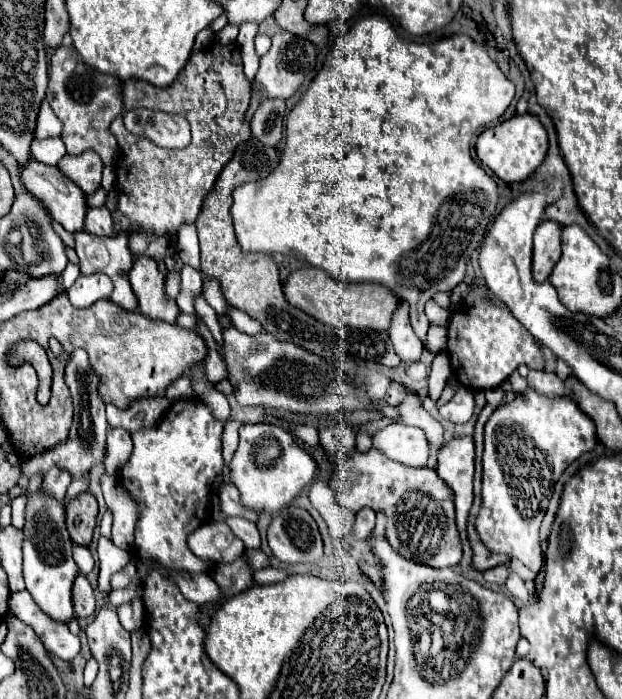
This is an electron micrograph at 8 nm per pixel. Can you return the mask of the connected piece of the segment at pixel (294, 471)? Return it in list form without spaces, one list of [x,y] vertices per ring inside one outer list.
[[[267,421],[245,423],[239,429],[239,447],[229,463],[233,485],[241,491],[241,503],[253,507],[257,513],[277,513],[285,509],[299,491],[313,479],[317,471],[317,461],[313,455],[301,447],[293,435],[281,425]]]

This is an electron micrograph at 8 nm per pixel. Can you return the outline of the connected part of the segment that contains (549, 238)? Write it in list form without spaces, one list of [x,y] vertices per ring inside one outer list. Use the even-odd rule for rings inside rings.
[[[541,221],[533,239],[533,273],[537,281],[549,277],[553,265],[561,257],[561,225],[557,221]]]

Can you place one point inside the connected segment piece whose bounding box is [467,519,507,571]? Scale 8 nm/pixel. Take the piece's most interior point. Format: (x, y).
(483, 559)

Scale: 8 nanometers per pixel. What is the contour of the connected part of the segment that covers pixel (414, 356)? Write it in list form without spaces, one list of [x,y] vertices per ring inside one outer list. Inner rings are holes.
[[[401,301],[399,309],[395,311],[395,315],[391,319],[391,327],[389,327],[389,337],[403,363],[419,361],[423,343],[419,341],[419,337],[415,335],[413,327],[409,323],[409,303],[407,301]]]

